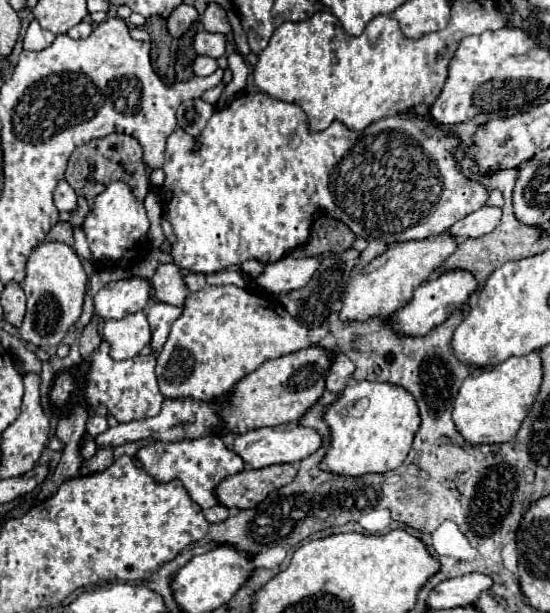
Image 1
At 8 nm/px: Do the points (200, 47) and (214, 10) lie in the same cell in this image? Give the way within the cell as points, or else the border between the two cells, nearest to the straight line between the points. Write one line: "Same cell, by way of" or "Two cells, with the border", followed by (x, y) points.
Two cells, with the border (200, 26), (204, 28), (205, 31), (223, 33), (223, 35), (226, 35), (228, 37)

